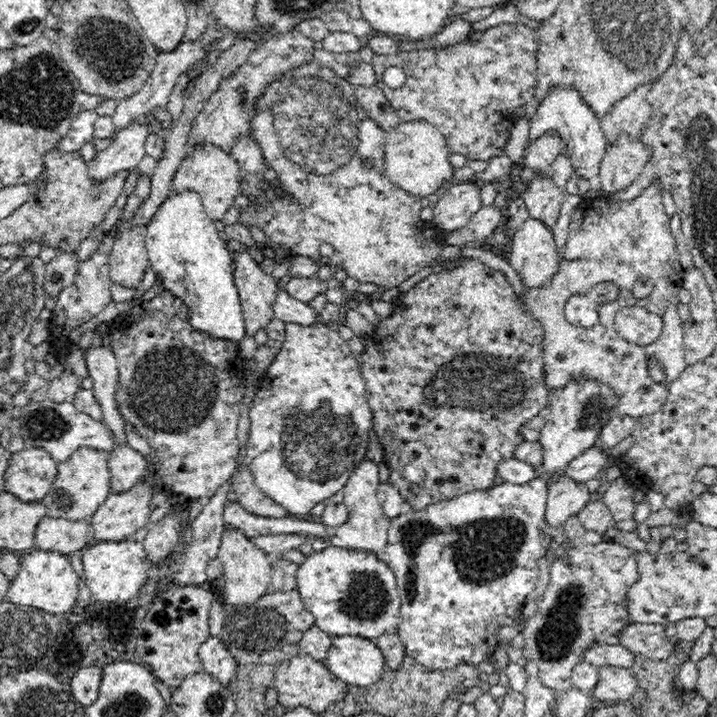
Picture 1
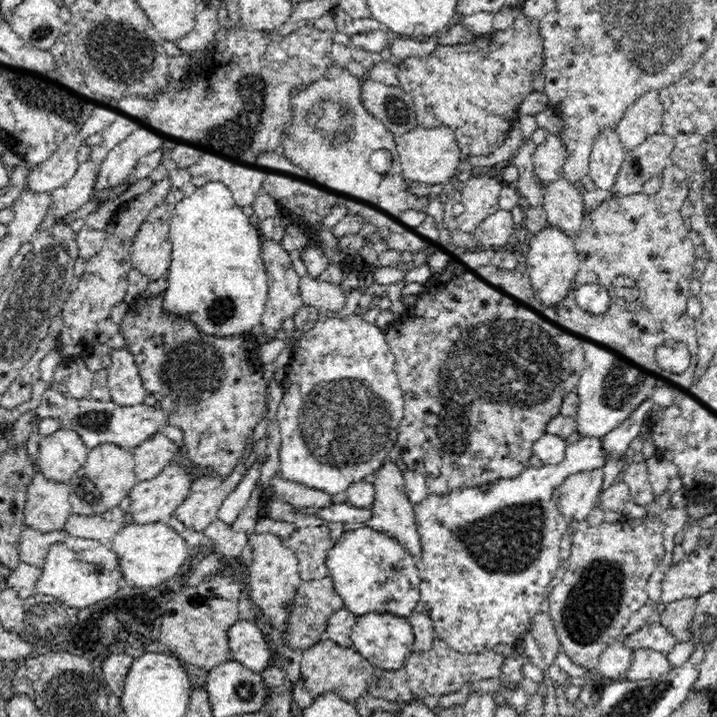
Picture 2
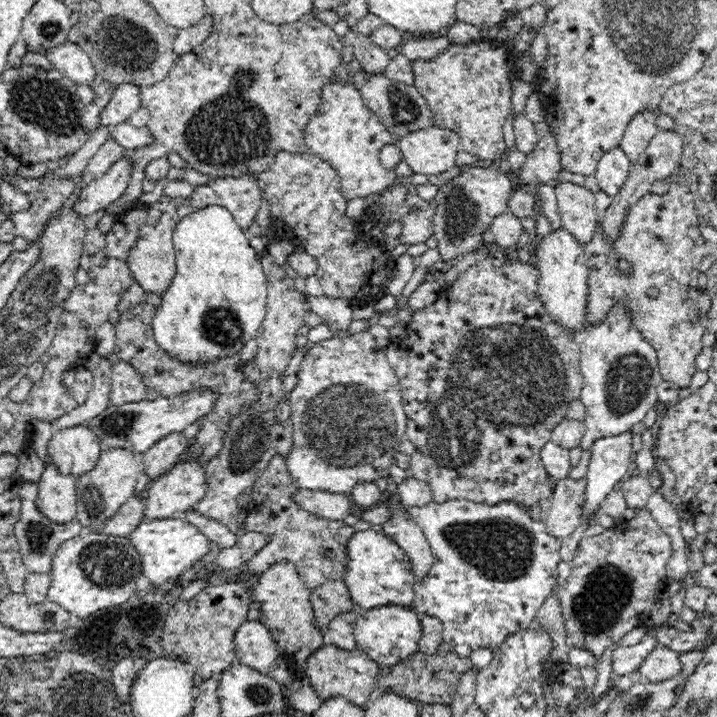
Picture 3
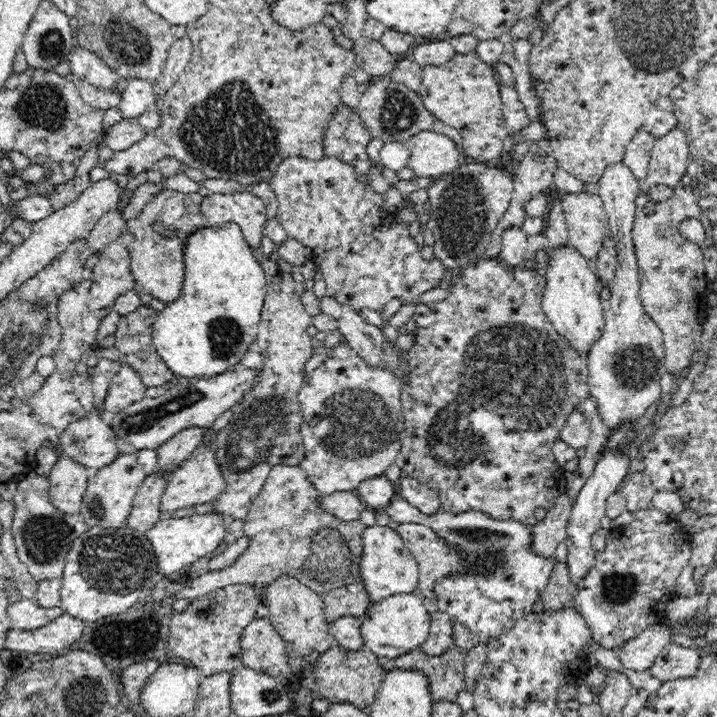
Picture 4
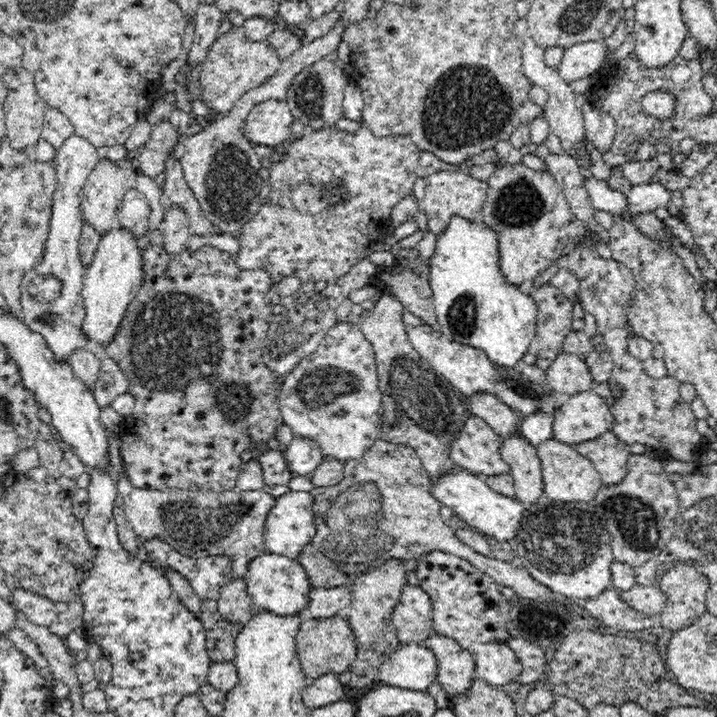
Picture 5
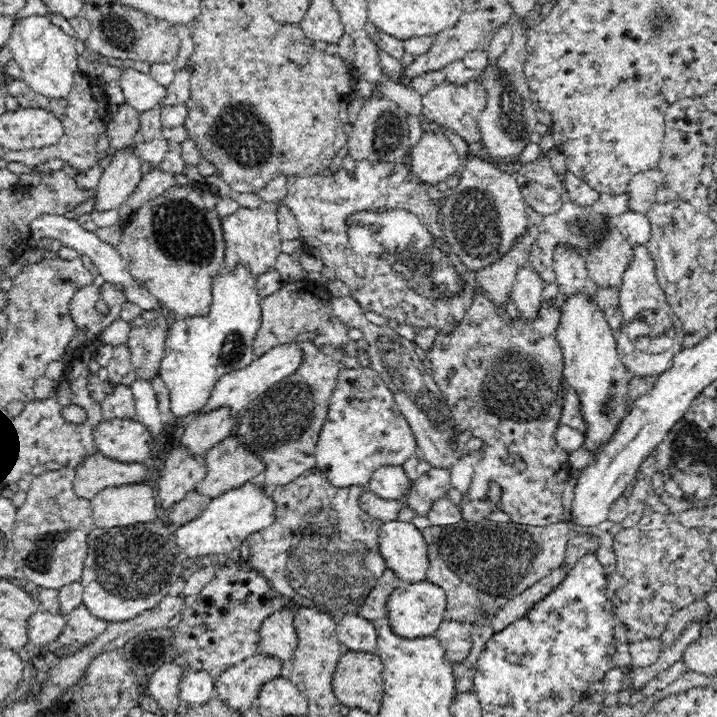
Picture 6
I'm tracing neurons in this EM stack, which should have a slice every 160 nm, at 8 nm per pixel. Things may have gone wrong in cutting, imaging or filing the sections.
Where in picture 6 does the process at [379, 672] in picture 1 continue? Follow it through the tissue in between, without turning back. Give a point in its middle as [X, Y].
[416, 610]

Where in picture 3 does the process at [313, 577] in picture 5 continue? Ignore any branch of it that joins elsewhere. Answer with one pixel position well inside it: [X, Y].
[333, 599]

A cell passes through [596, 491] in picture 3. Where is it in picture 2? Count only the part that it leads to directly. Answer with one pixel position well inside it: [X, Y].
[616, 445]

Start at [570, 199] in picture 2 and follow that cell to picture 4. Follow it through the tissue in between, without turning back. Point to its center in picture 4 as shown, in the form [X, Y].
[588, 228]

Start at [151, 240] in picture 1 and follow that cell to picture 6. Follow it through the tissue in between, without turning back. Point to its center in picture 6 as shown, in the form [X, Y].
[199, 350]

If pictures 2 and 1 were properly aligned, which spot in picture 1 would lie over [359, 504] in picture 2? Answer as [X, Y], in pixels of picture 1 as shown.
[339, 520]

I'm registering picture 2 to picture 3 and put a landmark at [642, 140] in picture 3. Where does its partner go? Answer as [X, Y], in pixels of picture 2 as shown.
[640, 145]

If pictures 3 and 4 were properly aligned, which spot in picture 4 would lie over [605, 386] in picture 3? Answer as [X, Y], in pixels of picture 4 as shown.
[605, 386]

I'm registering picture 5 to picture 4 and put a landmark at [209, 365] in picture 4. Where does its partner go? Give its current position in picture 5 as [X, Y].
[482, 339]

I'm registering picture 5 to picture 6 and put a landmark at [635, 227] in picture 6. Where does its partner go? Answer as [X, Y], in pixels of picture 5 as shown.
[62, 185]

